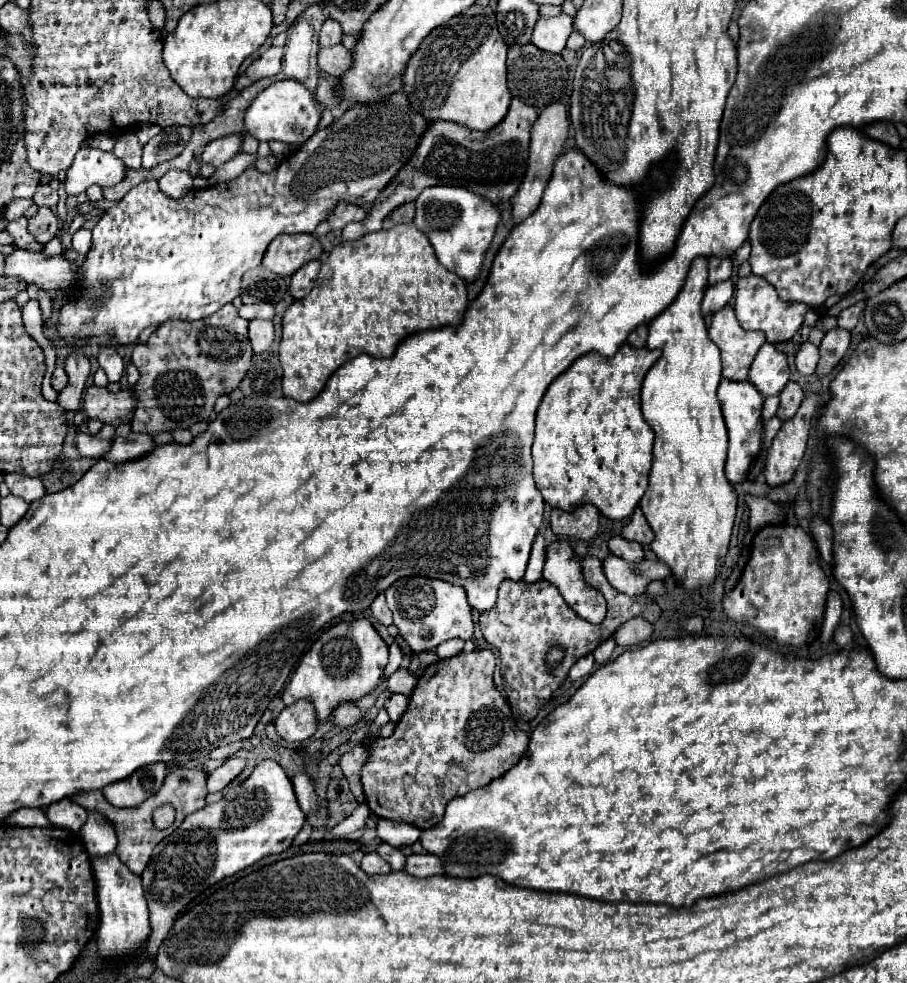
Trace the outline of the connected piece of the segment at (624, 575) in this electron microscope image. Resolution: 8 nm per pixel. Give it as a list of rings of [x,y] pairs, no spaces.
[[[610,555],[604,561],[604,573],[612,587],[622,591],[624,595],[644,595],[650,581],[656,579],[668,579],[670,569],[666,569],[666,563],[662,561],[642,561],[642,563],[626,563],[624,559],[618,559]]]

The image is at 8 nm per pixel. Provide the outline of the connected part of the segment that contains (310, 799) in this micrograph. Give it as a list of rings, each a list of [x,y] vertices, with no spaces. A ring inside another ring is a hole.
[[[296,771],[290,779],[294,785],[294,793],[296,793],[296,801],[298,801],[300,809],[306,815],[312,813],[314,807],[318,807],[318,801],[316,801],[316,791],[314,791],[314,783],[312,783],[310,775],[306,775],[304,771]]]

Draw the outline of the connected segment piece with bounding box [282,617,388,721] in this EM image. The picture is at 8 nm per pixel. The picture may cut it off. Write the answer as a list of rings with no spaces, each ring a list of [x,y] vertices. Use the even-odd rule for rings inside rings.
[[[366,617],[340,621],[324,631],[310,651],[302,657],[298,669],[282,691],[284,705],[292,705],[298,699],[310,699],[316,707],[318,719],[326,721],[336,705],[354,701],[378,687],[378,679],[388,663],[388,647]]]

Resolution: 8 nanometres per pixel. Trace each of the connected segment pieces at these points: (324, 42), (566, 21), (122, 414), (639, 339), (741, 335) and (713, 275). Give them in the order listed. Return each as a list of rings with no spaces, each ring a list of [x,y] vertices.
[[[328,19],[328,21],[322,25],[318,39],[320,39],[320,45],[322,45],[322,47],[332,47],[332,45],[342,43],[342,35],[344,35],[342,27],[340,27],[336,21]]]
[[[562,13],[558,17],[540,17],[532,33],[532,43],[542,51],[562,53],[572,31],[574,23],[570,15]]]
[[[92,385],[84,393],[84,411],[86,411],[86,415],[92,417],[92,419],[100,419],[102,423],[108,423],[108,425],[114,425],[114,427],[118,427],[120,423],[128,423],[134,417],[134,407],[136,407],[136,395],[134,395],[132,389],[122,389],[118,393],[112,393],[106,387]]]
[[[638,325],[626,339],[628,345],[632,347],[644,347],[646,345],[646,325]]]
[[[730,305],[722,307],[714,313],[710,321],[710,339],[722,351],[722,375],[730,381],[746,381],[748,369],[758,353],[758,349],[766,343],[766,335],[762,331],[746,331],[736,321],[734,309]]]
[[[712,257],[710,259],[710,277],[708,277],[710,285],[730,279],[730,275],[732,275],[732,257]]]

